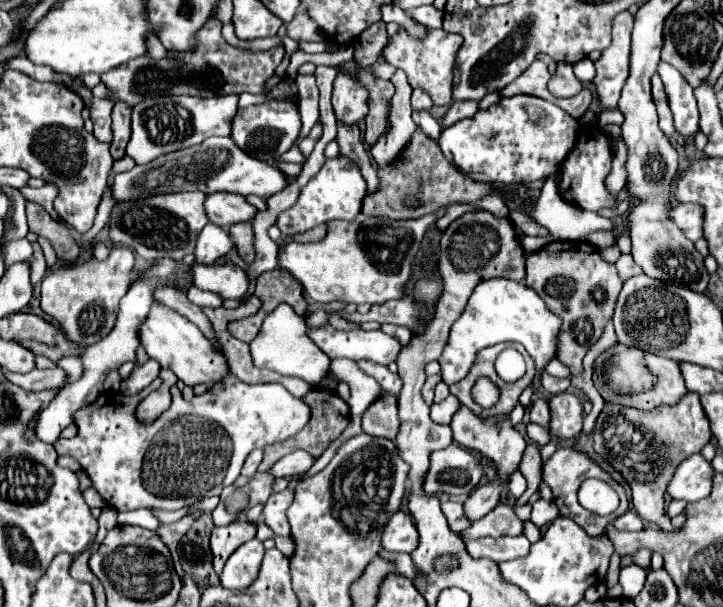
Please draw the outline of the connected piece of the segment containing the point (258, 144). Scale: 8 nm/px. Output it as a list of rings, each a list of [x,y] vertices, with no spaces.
[[[268,101],[264,105],[254,105],[246,109],[238,109],[234,121],[232,121],[232,139],[234,143],[250,153],[256,159],[276,159],[282,153],[286,153],[296,139],[300,137],[302,131],[302,121],[300,121],[300,111],[296,103],[292,101]]]

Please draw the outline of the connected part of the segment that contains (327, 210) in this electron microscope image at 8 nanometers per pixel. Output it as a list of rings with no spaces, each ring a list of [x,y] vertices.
[[[346,157],[326,159],[322,169],[314,177],[310,177],[310,181],[300,189],[298,201],[290,209],[278,213],[276,227],[282,231],[282,237],[286,237],[286,235],[304,233],[332,219],[352,221],[360,215],[360,205],[364,195],[366,195],[366,181],[362,179],[358,167],[350,159]]]

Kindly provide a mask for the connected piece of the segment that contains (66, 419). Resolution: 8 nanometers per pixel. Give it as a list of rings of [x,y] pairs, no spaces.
[[[162,259],[162,261],[156,261],[144,273],[143,278],[131,284],[128,293],[120,301],[120,311],[118,311],[118,319],[116,319],[114,329],[104,339],[100,339],[98,343],[94,343],[94,345],[90,345],[90,347],[84,349],[84,353],[82,353],[82,363],[84,363],[84,375],[82,375],[82,379],[76,381],[76,383],[72,383],[72,385],[66,385],[56,395],[56,399],[40,413],[38,425],[36,425],[38,439],[42,439],[46,443],[56,443],[60,439],[62,429],[72,423],[72,413],[76,409],[80,409],[80,407],[90,405],[102,393],[102,383],[104,383],[106,373],[110,369],[118,369],[126,361],[134,361],[136,359],[134,351],[140,345],[138,343],[138,325],[146,319],[146,315],[148,315],[148,311],[150,311],[150,307],[154,303],[152,291],[154,291],[154,287],[167,285],[168,277],[172,273],[176,273],[176,271],[186,271],[186,265],[182,265],[178,261],[172,261],[172,259]]]

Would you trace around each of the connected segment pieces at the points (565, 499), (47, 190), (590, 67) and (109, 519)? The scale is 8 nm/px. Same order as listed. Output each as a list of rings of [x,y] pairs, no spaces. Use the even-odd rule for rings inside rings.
[[[558,449],[558,451],[544,463],[544,467],[542,467],[542,479],[550,485],[560,515],[570,517],[572,521],[576,521],[588,535],[600,535],[608,523],[612,523],[616,517],[620,517],[620,515],[628,509],[628,501],[626,501],[626,493],[624,493],[624,489],[622,489],[622,487],[620,487],[620,485],[618,485],[606,471],[602,471],[594,461],[590,461],[590,457],[586,457],[584,453],[578,453],[578,451],[574,451],[574,449]],[[586,477],[598,477],[598,479],[604,479],[606,483],[612,485],[614,491],[618,491],[618,495],[620,495],[620,507],[618,507],[612,515],[600,517],[600,515],[596,515],[596,513],[586,511],[586,509],[578,503],[578,499],[576,499],[576,489],[580,487],[580,483],[582,483]]]
[[[46,183],[46,185],[44,185],[44,187],[40,187],[40,189],[22,187],[20,191],[22,191],[22,195],[24,195],[24,199],[26,199],[26,201],[34,201],[34,203],[42,205],[42,207],[44,207],[44,209],[54,217],[54,219],[58,217],[58,215],[56,215],[56,211],[54,211],[54,207],[52,207],[52,201],[56,199],[56,193],[58,193],[56,185]]]
[[[588,57],[580,60],[578,63],[573,65],[573,71],[576,77],[582,82],[591,82],[596,75],[596,69],[593,61]]]
[[[104,507],[102,509],[102,515],[98,517],[98,535],[96,535],[94,543],[102,543],[104,537],[106,537],[106,533],[112,527],[116,527],[116,517],[118,517],[118,511],[116,509],[112,509],[112,507]]]

